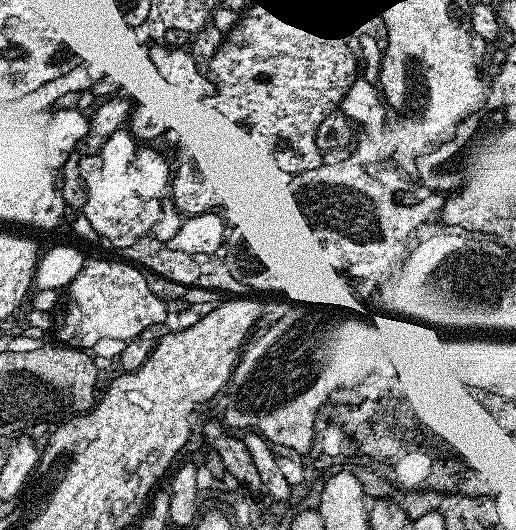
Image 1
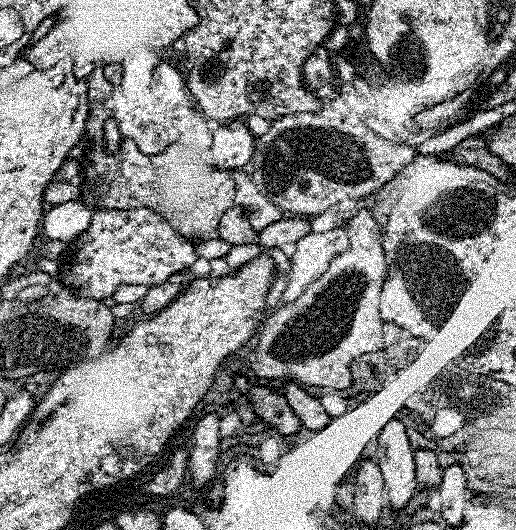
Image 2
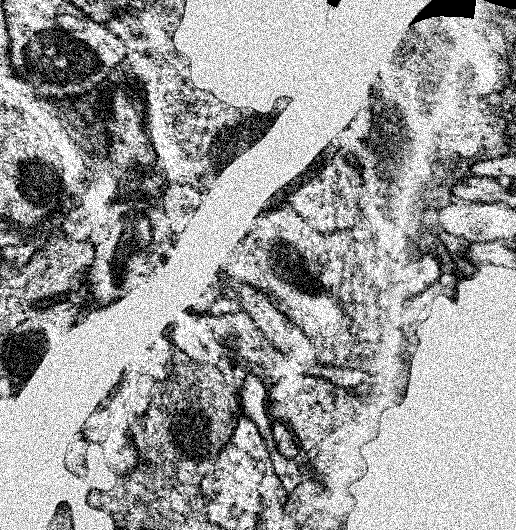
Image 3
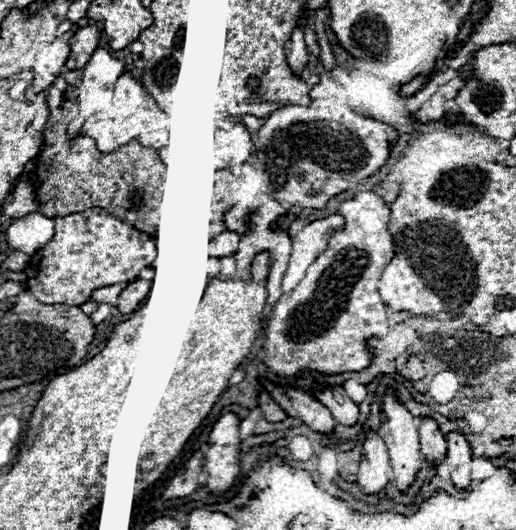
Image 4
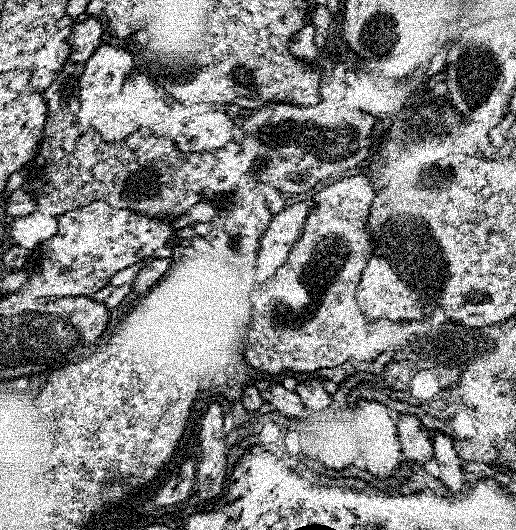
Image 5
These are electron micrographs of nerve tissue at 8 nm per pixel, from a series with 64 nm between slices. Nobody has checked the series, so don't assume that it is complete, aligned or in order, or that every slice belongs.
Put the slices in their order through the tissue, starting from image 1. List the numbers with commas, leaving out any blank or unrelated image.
1, 2, 4, 5, 3

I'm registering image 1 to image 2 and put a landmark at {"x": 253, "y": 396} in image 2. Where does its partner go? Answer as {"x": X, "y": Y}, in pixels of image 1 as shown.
{"x": 226, "y": 457}

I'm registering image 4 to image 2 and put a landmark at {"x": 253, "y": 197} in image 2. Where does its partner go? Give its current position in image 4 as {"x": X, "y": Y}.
{"x": 252, "y": 189}

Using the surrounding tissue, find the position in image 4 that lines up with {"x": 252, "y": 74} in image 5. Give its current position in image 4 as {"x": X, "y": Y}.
{"x": 262, "y": 82}

